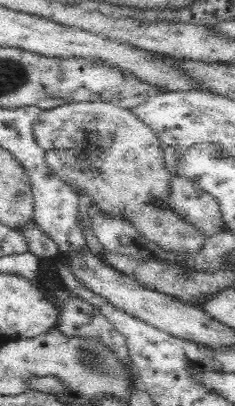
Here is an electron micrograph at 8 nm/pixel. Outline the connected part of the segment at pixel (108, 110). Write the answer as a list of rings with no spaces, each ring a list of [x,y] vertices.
[[[73,102],[50,110],[41,110],[36,118],[33,133],[38,147],[44,149],[48,169],[71,189],[82,189],[90,195],[98,210],[110,217],[120,217],[130,222],[152,245],[172,254],[194,254],[206,242],[206,237],[196,228],[181,220],[164,205],[156,205],[156,200],[168,197],[171,174],[167,172],[163,160],[160,141],[150,127],[119,103]]]

